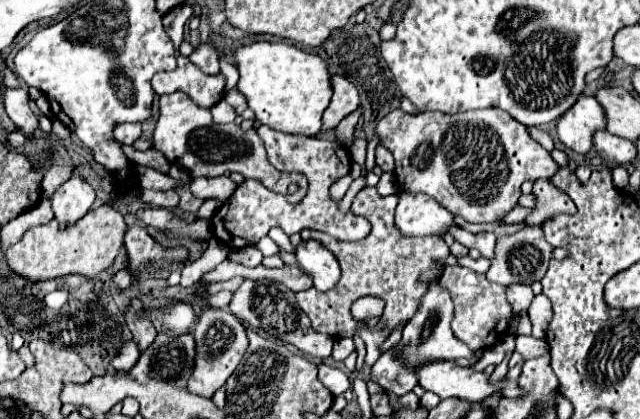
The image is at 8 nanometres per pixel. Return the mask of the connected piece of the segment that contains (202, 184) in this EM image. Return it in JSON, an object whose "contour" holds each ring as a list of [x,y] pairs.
{"contour":[[[200,177],[200,179],[192,179],[190,181],[190,191],[194,197],[198,199],[210,199],[210,197],[218,197],[218,199],[230,199],[230,195],[234,193],[236,183],[226,177]]]}

